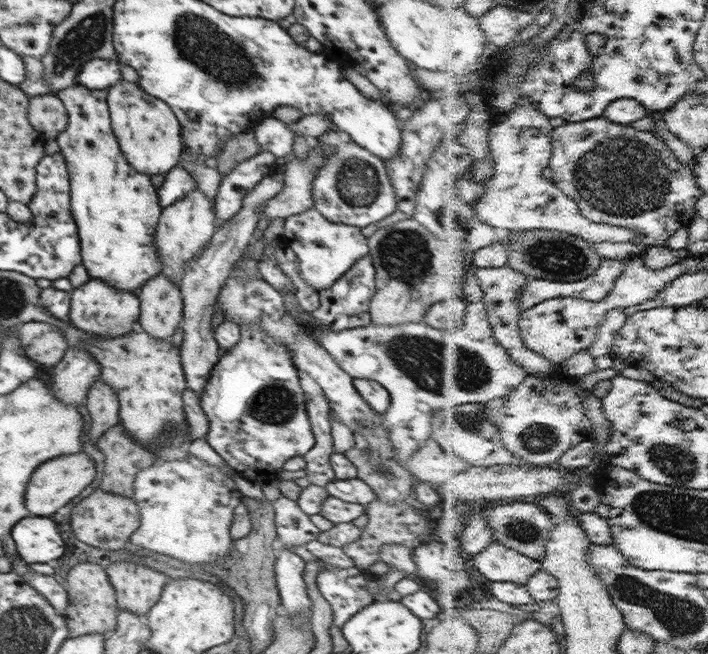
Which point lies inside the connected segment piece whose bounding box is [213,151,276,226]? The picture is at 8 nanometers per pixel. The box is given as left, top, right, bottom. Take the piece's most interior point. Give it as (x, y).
(229, 200)

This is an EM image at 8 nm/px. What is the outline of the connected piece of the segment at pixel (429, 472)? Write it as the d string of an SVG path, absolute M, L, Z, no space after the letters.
M431 438L420 445L417 452L410 458L408 465L408 471L417 482L433 484L448 480L449 477L456 480L460 473L471 468L467 459L457 456L456 453L444 452Z

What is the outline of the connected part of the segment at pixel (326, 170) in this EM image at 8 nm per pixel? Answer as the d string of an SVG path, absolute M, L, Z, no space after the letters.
M328 129L319 138L326 163L312 181L313 207L330 222L361 229L391 217L397 210L396 190L390 182L385 161L362 148L342 130Z

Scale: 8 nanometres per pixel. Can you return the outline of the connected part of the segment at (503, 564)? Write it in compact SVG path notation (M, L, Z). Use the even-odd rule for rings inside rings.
M498 540L474 556L474 560L488 578L500 582L528 584L543 568L542 561L522 554Z

